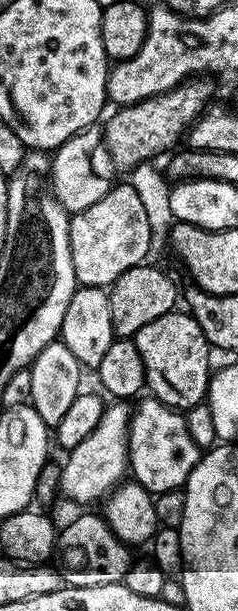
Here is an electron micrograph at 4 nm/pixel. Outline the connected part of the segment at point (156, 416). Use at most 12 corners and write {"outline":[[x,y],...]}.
{"outline":[[150,395],[127,428],[130,476],[186,486],[201,456],[186,416]]}

